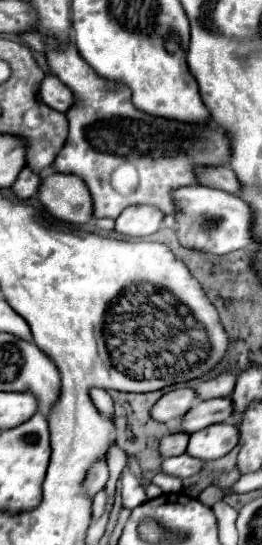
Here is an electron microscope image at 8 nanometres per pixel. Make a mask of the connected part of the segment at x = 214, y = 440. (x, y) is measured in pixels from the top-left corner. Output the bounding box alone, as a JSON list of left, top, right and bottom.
[186,423,238,461]

